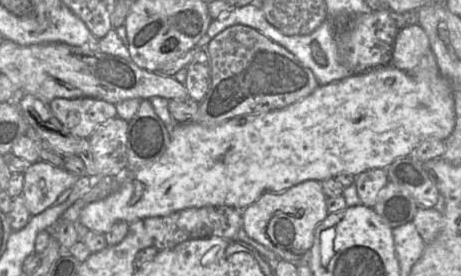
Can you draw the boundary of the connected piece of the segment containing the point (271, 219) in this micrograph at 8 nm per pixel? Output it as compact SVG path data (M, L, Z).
M306 180L285 191L265 192L242 210L242 228L249 237L275 252L281 260L306 260L314 243L315 229L329 214L326 198L321 182L316 180Z

